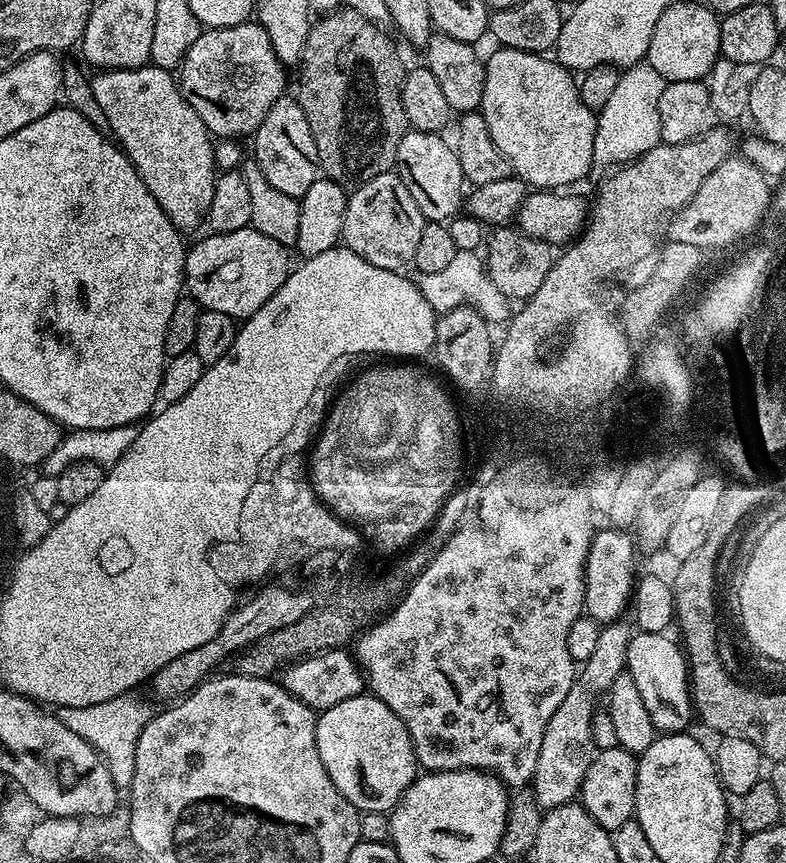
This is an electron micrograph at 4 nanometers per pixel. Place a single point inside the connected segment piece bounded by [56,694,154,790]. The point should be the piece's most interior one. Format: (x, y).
(113, 728)

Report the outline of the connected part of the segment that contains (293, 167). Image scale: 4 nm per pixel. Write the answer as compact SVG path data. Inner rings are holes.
M291 95L279 96L266 110L266 118L262 118L262 126L254 134L256 140L256 165L266 174L266 182L282 190L282 194L290 194L297 198L306 194L310 186L318 179L320 159L318 146L314 146L314 134L310 134L310 122L302 110L299 99L290 98Z

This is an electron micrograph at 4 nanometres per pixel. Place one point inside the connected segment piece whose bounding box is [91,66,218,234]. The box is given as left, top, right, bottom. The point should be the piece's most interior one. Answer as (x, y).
(173, 151)

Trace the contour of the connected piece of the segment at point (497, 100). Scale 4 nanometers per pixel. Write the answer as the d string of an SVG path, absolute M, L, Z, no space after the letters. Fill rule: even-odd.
M501 47L495 51L484 66L484 89L478 111L486 118L486 130L490 130L494 146L508 160L509 169L536 190L564 190L567 184L587 177L594 158L597 113L582 102L577 77L559 60L538 52Z

